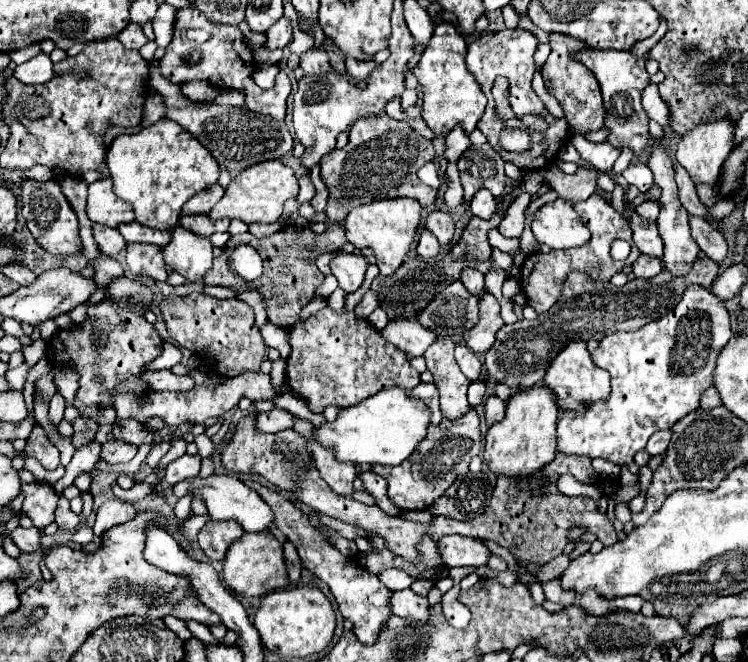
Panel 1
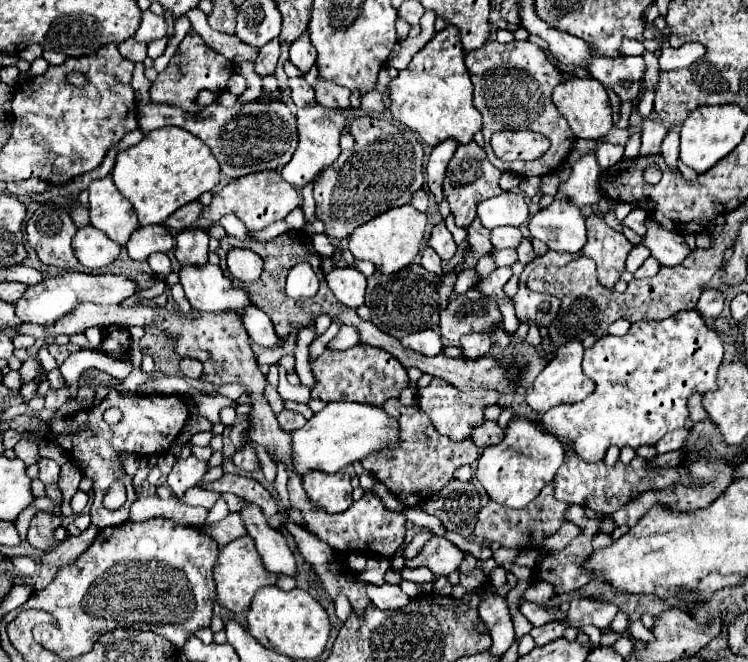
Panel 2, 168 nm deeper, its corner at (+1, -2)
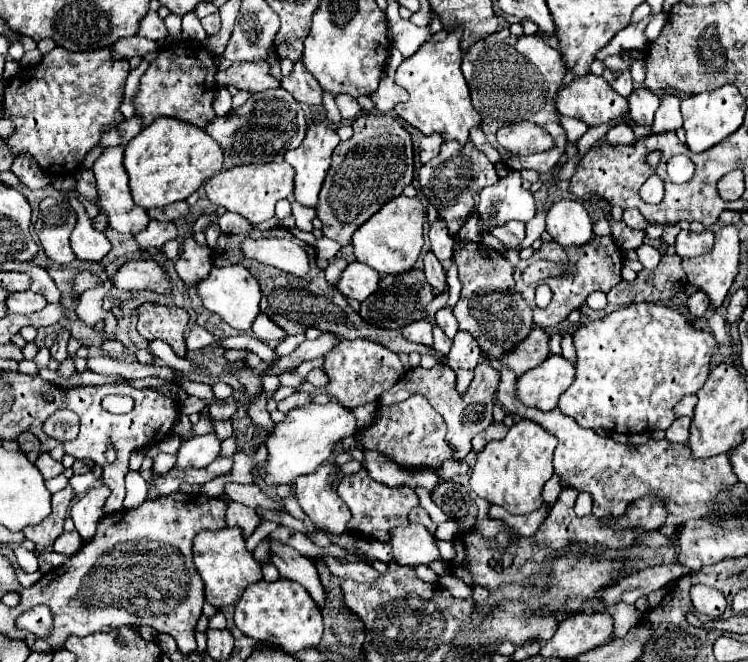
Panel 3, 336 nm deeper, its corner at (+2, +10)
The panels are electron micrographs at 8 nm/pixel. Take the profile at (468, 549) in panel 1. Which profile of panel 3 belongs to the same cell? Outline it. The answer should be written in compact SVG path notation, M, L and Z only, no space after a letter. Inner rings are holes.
M421 524L393 528L393 532L389 532L389 544L393 550L393 560L401 566L431 564L439 558L435 538Z

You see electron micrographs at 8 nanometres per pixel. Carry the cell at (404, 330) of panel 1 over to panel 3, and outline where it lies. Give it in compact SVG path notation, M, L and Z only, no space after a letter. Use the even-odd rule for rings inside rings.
M415 320L413 324L407 324L405 328L401 328L401 334L417 344L425 344L431 346L433 344L433 334L431 334L431 322L427 320Z

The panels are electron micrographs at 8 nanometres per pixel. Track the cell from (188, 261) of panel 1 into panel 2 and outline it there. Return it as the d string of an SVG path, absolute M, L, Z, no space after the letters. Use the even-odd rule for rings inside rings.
M186 264L186 268L180 268L178 274L186 298L196 310L204 312L234 310L242 314L244 306L250 304L248 294L240 288L234 288L232 280L222 274L220 266L202 264L202 268L194 268L194 264Z

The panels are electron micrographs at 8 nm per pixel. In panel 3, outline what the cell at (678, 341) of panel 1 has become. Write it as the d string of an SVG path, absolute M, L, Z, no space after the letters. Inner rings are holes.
M651 302L629 304L597 322L583 324L573 334L577 350L575 382L561 394L559 410L573 416L583 428L601 428L607 432L651 432L667 430L675 416L673 406L685 396L695 394L709 376L709 360L715 348L715 338L709 332L695 330L683 312L677 308L657 306Z

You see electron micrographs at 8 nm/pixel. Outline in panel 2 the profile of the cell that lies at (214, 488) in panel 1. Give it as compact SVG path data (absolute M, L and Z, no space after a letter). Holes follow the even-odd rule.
M240 498L240 502L242 502L240 516L244 520L246 532L254 538L266 570L270 570L274 574L294 576L296 564L294 564L294 556L286 544L284 534L268 524L262 508L258 508L256 504L246 504L246 500L242 500L242 498Z

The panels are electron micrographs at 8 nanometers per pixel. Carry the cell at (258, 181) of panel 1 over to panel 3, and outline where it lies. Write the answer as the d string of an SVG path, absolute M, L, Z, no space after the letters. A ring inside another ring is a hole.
M269 162L269 164L249 164L249 166L233 166L229 170L219 172L209 178L205 184L207 198L215 206L223 206L229 212L241 214L251 224L261 224L275 216L275 204L281 198L293 194L293 168L285 162Z

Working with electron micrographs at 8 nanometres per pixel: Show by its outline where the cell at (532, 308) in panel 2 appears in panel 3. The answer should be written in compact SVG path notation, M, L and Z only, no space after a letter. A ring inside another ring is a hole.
M601 236L601 238L593 238L589 244L585 246L569 246L563 248L557 242L545 242L539 250L535 250L531 260L553 260L553 262L561 262L565 265L564 278L548 279L548 286L553 292L551 304L547 308L537 308L535 304L535 286L527 286L521 278L523 270L527 268L527 260L521 260L515 268L515 282L517 282L517 290L523 294L523 298L533 306L533 320L539 328L549 328L553 324L559 324L563 320L567 320L569 312L579 310L587 296L595 290L601 292L609 292L617 282L621 282L621 266L623 266L623 252L621 248L615 244L613 236Z

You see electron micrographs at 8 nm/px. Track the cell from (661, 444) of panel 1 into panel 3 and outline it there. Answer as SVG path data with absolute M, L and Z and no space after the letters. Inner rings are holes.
M677 418L677 420L667 428L667 440L685 444L687 438L689 438L689 426L691 426L691 418Z

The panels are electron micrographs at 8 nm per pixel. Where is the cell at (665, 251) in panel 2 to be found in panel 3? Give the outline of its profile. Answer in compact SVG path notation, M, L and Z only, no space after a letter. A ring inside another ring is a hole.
M681 230L675 240L676 253L681 258L695 258L713 248L713 232L703 230L701 233Z

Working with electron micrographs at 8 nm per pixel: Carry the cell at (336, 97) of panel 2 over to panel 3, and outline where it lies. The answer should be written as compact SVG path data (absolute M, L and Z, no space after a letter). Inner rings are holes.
M341 94L335 98L339 110L341 110L341 116L345 118L345 122L353 122L359 114L361 114L361 108L357 104L357 100L353 96L347 96L347 94Z

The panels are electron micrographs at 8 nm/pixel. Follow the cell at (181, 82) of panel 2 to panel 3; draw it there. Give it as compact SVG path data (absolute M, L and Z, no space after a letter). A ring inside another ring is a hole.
M179 44L175 50L171 46L159 50L157 58L149 64L139 80L139 90L133 96L135 114L141 116L145 126L149 126L159 116L169 116L205 128L209 120L215 120L215 112L211 108L217 90L215 72L213 54L201 44Z

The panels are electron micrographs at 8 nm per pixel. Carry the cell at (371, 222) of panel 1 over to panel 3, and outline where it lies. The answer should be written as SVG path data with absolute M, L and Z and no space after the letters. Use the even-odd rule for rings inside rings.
M397 196L389 200L377 214L373 214L357 232L353 234L353 254L357 262L365 262L381 274L401 274L413 270L421 248L423 248L423 222L425 222L425 202L421 198Z

